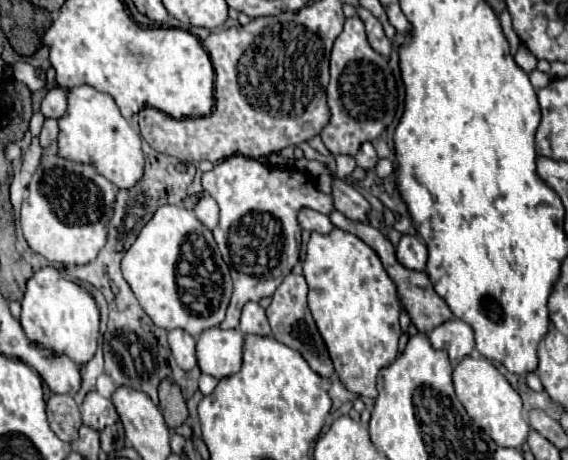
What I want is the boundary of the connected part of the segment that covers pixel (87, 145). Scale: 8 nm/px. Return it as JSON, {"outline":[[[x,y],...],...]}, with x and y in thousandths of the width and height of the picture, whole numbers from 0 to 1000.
{"outline":[[[134,191],[127,196],[120,213],[120,239],[116,248],[102,261],[106,265],[106,296],[102,296],[102,339],[120,343],[134,357],[162,357],[169,365],[169,378],[190,387],[204,409],[211,413],[229,413],[236,409],[250,383],[254,383],[254,335],[250,335],[250,304],[243,287],[232,283],[225,261],[208,243],[208,230],[201,226],[197,209],[187,209],[183,200],[173,200],[165,191]]]}

